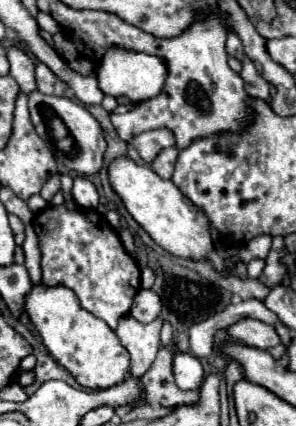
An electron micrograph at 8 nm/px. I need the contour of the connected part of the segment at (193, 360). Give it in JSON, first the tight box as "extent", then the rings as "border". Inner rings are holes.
{"extent":[172,351,204,389],"border":[[[176,351],[172,357],[172,373],[180,389],[200,389],[204,379],[204,371],[198,357],[182,351]]]}

